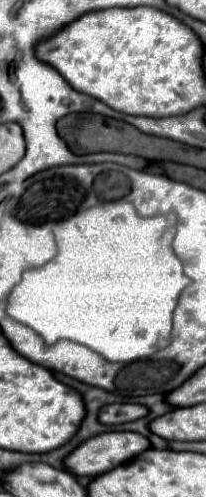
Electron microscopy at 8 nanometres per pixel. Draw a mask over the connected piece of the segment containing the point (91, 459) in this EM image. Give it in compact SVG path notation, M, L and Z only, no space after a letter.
M103 432L79 444L67 458L65 468L75 476L99 476L131 460L149 448L149 440L135 432Z

